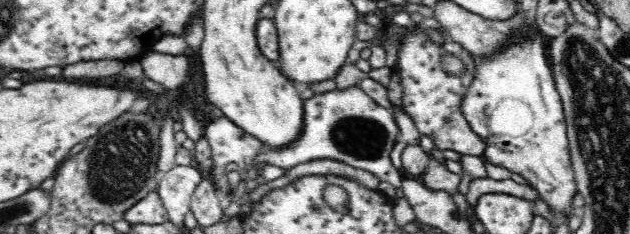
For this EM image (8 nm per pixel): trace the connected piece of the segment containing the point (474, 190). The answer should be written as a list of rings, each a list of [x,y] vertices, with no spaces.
[[[475,177],[470,180],[469,190],[466,192],[466,201],[469,210],[473,212],[477,208],[477,202],[483,194],[511,194],[533,202],[538,198],[534,188],[528,185],[517,184],[514,180],[494,180],[490,177]]]

